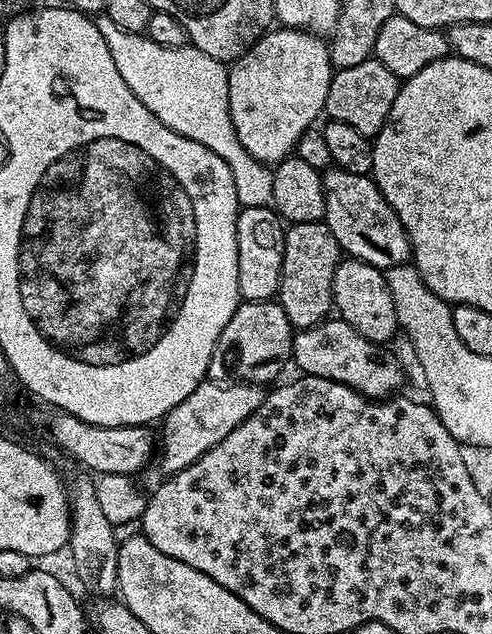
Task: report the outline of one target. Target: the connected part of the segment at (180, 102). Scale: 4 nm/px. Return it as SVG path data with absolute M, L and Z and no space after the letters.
M112 30L109 35L111 61L119 69L119 77L127 81L131 93L147 105L167 129L199 141L215 157L227 161L231 177L235 177L235 193L241 207L273 207L273 172L266 164L258 163L251 153L237 140L235 125L231 125L229 112L229 72L226 64L215 57L207 57L198 47L164 47L155 45L149 36L127 34L125 31Z

